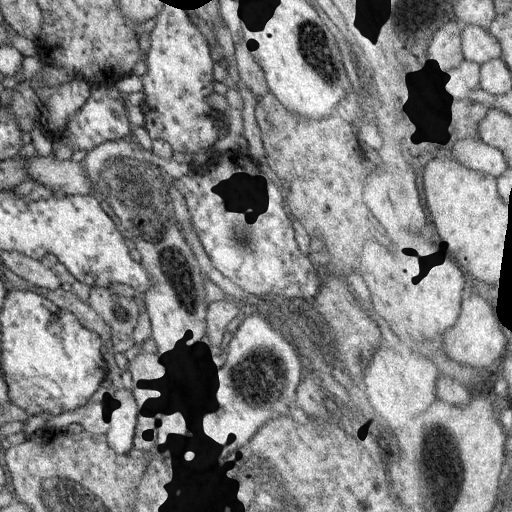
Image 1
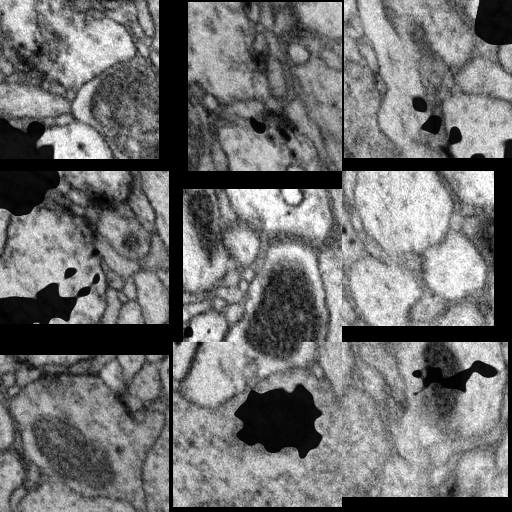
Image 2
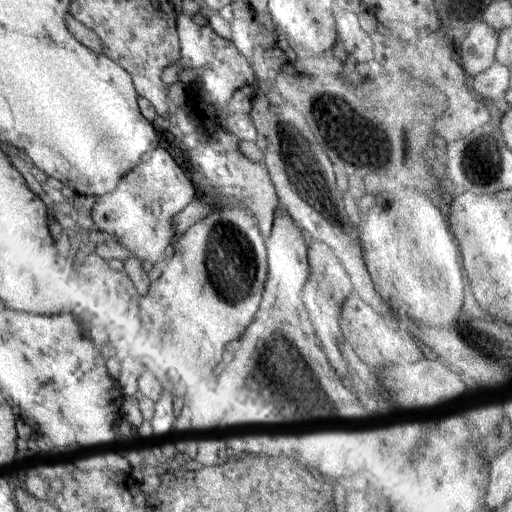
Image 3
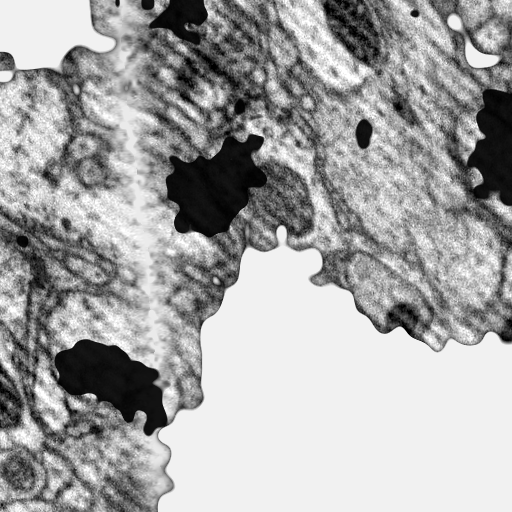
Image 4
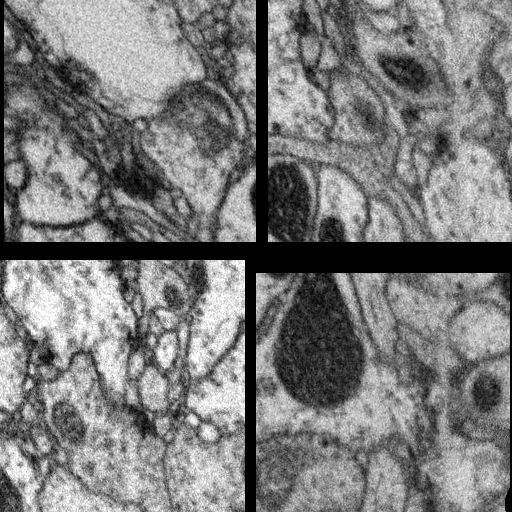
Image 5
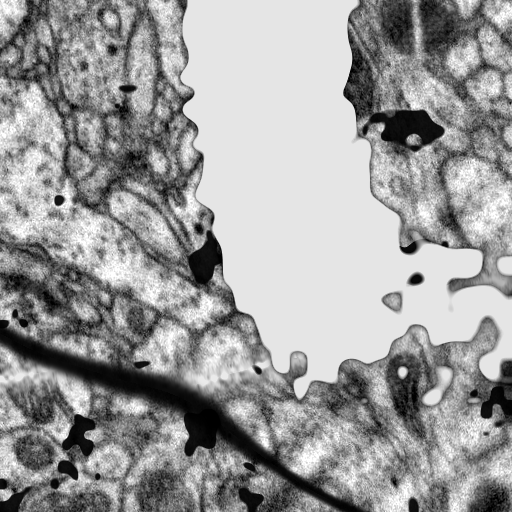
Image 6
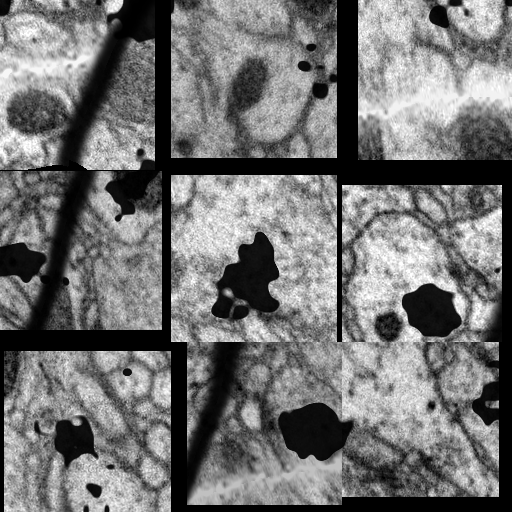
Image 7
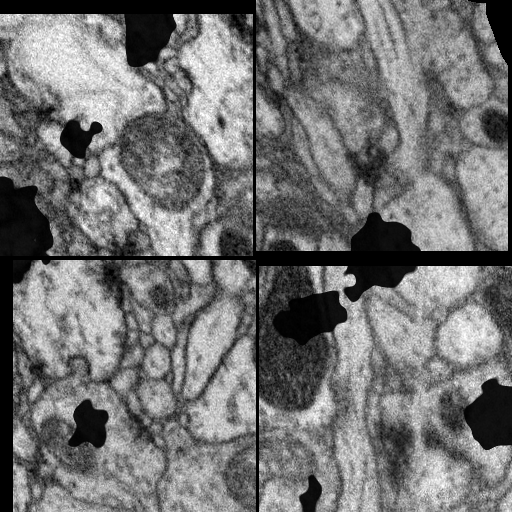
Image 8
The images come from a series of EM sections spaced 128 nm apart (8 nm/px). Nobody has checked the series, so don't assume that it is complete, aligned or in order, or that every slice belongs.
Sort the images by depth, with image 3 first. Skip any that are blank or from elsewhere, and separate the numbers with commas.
3, 5, 8, 2, 1, 4, 6, 7

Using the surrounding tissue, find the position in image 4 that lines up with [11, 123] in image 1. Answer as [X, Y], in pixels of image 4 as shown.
[51, 116]

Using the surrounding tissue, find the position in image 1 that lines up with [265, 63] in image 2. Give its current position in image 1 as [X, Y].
[237, 123]

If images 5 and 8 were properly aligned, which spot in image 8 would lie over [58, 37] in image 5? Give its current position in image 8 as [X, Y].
[25, 73]

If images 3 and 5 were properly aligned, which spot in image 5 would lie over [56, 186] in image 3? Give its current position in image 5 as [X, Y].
[110, 122]

